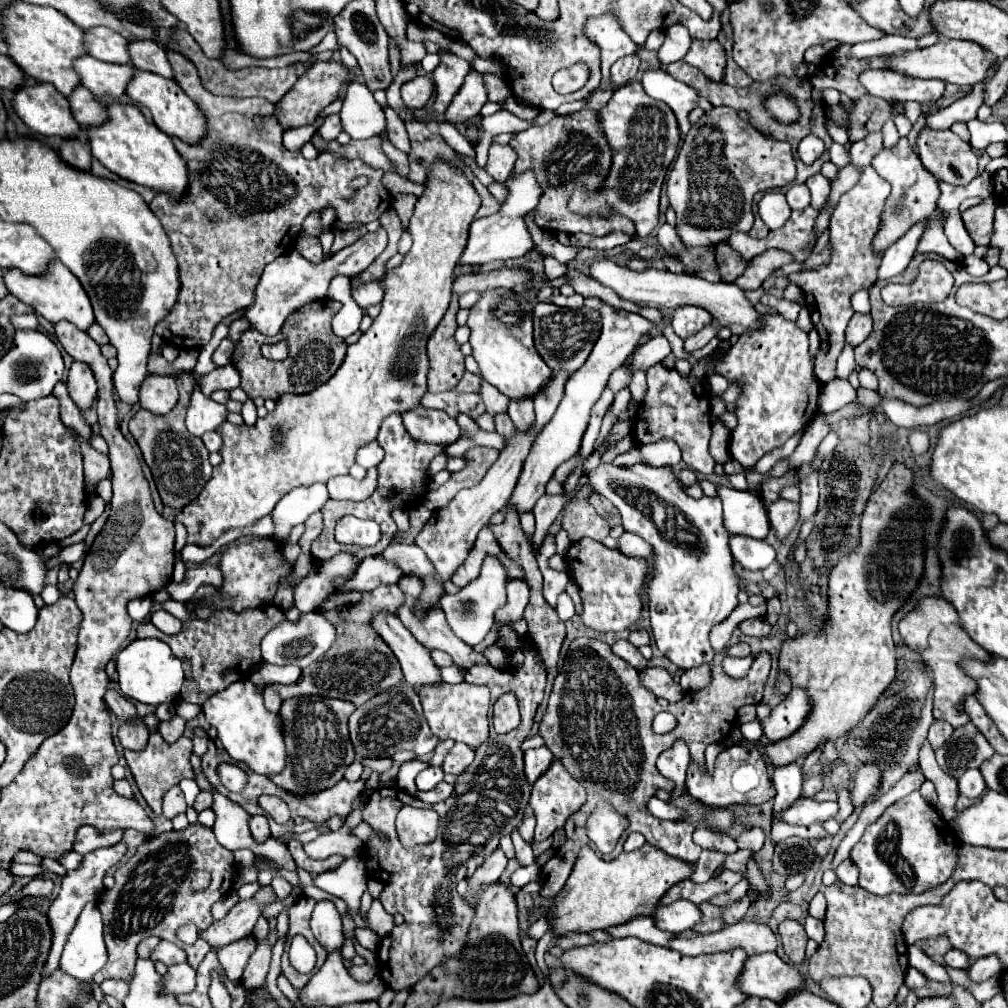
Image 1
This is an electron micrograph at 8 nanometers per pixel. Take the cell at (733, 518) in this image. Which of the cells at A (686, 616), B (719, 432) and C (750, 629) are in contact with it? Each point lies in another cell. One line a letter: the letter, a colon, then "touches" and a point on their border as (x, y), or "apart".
A: touches (722, 516)
B: apart
C: apart

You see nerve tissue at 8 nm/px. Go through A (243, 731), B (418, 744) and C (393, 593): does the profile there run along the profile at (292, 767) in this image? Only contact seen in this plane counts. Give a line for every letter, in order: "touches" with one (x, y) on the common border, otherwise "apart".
A: touches (284, 746)
B: touches (349, 733)
C: touches (323, 696)

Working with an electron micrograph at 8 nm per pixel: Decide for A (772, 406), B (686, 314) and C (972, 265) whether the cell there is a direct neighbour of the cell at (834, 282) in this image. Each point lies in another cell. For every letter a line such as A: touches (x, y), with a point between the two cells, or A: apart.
A: touches (816, 374)
B: apart
C: apart

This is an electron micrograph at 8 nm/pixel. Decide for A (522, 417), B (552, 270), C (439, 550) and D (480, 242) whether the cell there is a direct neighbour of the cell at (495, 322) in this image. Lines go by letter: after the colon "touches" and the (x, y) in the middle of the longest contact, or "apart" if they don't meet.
A: touches (522, 398)
B: apart
C: touches (545, 386)
D: apart

